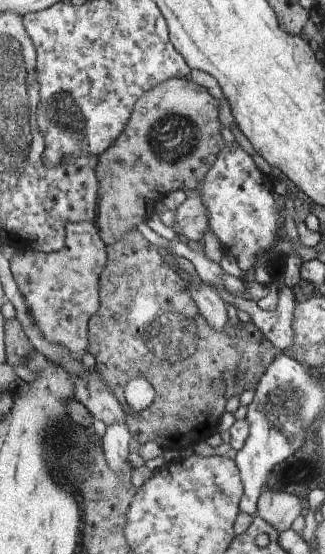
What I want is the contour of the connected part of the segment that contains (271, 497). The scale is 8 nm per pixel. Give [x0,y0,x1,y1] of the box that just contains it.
[257,490,302,533]

